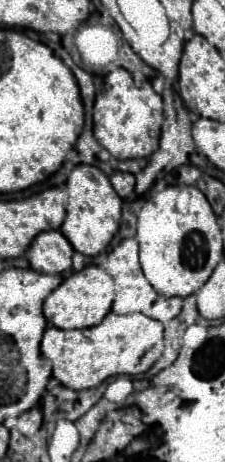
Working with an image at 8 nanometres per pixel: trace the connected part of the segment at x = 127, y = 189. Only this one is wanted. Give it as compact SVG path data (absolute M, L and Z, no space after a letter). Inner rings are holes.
M115 171L115 173L111 173L109 181L111 181L113 189L119 193L119 197L123 197L123 199L127 199L135 191L135 177L131 173Z

